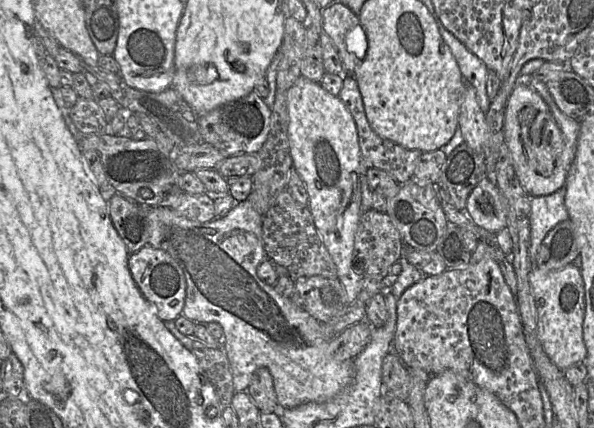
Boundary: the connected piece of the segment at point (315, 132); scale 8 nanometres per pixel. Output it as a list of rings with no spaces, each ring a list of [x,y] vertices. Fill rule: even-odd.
[[[301,76],[288,91],[288,140],[293,166],[305,183],[308,193],[308,208],[316,229],[331,255],[345,293],[346,305],[355,300],[361,290],[364,274],[357,274],[353,268],[354,238],[361,217],[361,174],[365,174],[358,142],[356,123],[339,96],[324,90],[320,83]]]

